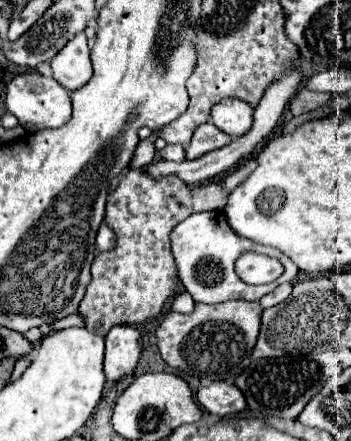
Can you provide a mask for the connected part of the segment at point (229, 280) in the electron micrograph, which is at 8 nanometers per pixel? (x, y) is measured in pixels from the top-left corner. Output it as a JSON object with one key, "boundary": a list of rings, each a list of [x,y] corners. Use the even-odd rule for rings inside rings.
{"boundary":[[[197,212],[185,218],[183,222],[179,222],[175,230],[171,232],[171,250],[177,262],[177,274],[179,274],[181,284],[193,296],[195,302],[205,302],[205,304],[219,304],[227,300],[261,300],[261,296],[269,294],[279,284],[291,282],[299,272],[297,266],[291,262],[291,258],[287,258],[283,252],[271,246],[255,244],[253,240],[247,240],[235,234],[231,226],[227,224],[227,218],[223,212]],[[245,252],[257,252],[257,254],[277,258],[283,264],[285,272],[279,276],[277,282],[271,282],[271,284],[263,284],[263,286],[245,284],[235,274],[235,262]]]}

